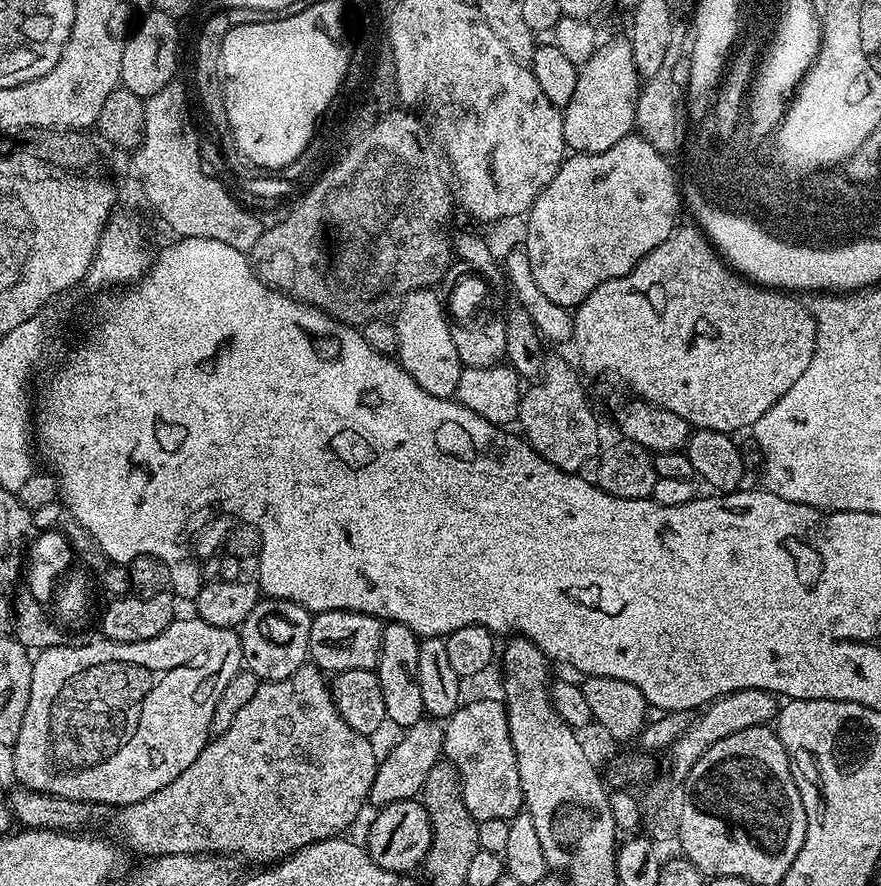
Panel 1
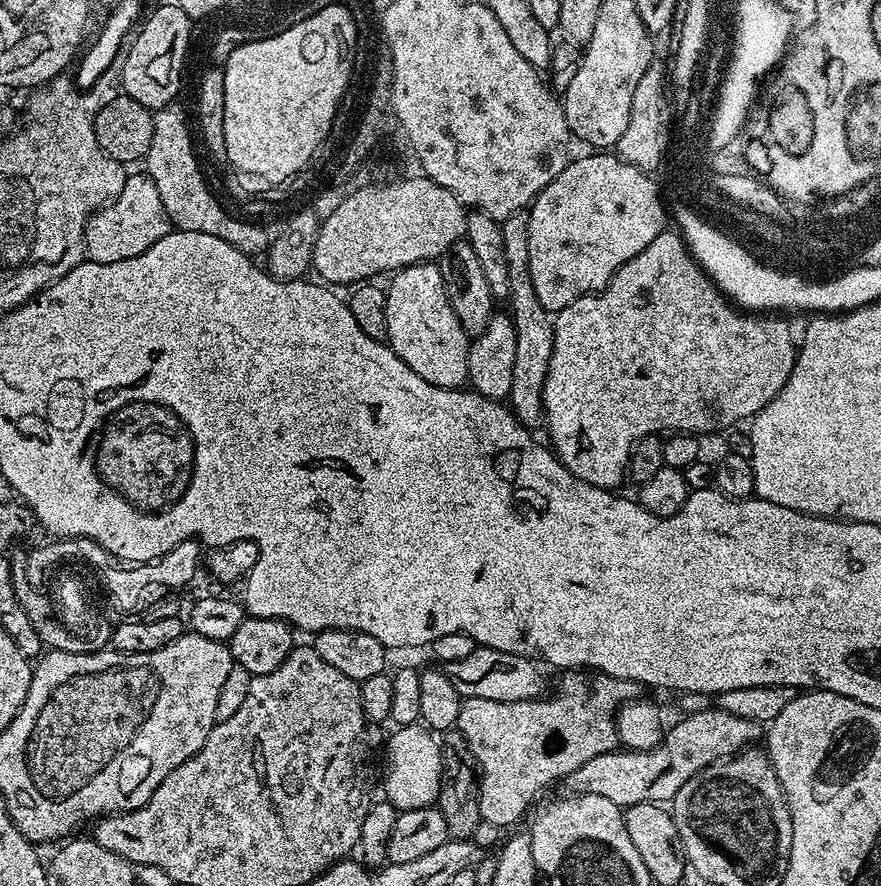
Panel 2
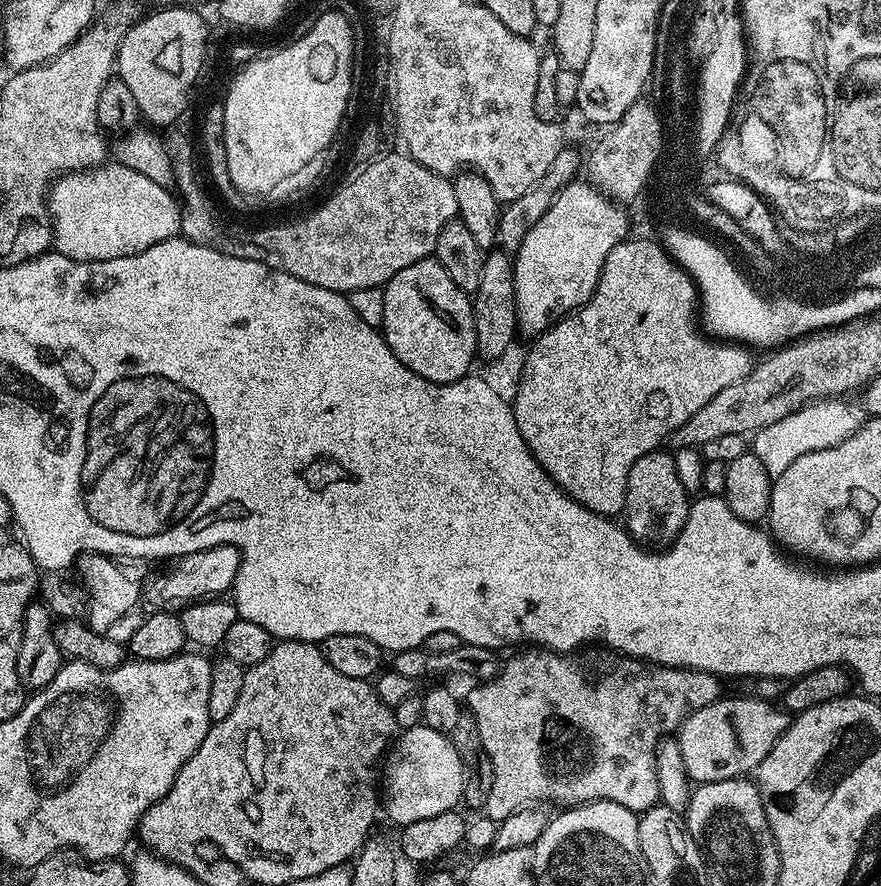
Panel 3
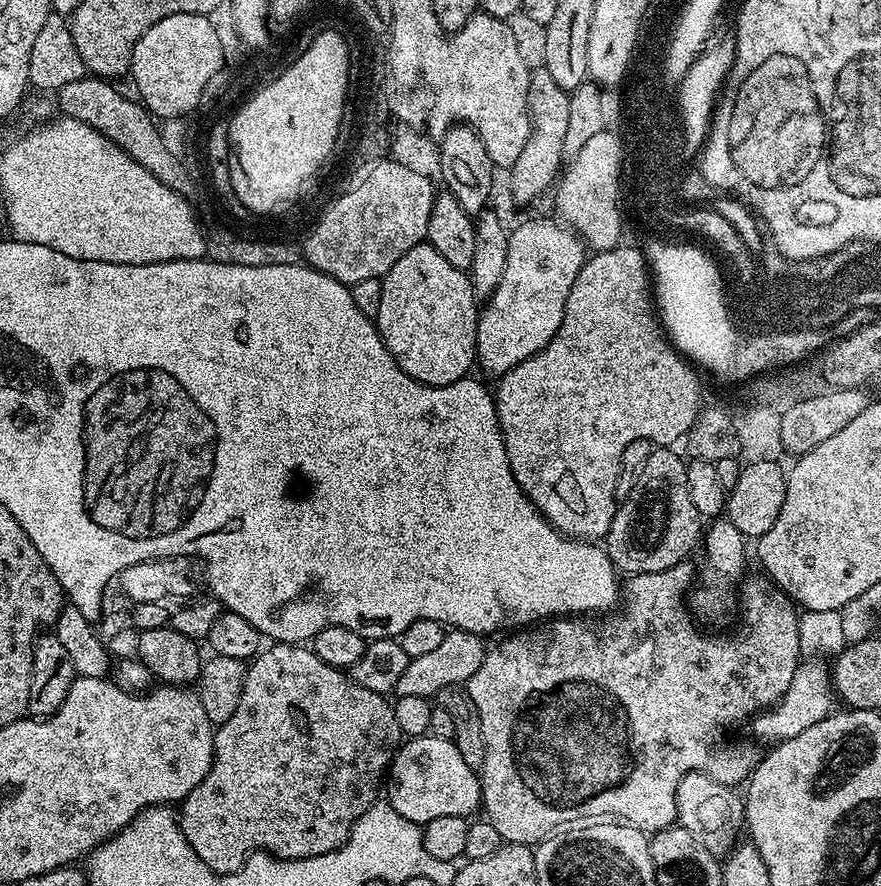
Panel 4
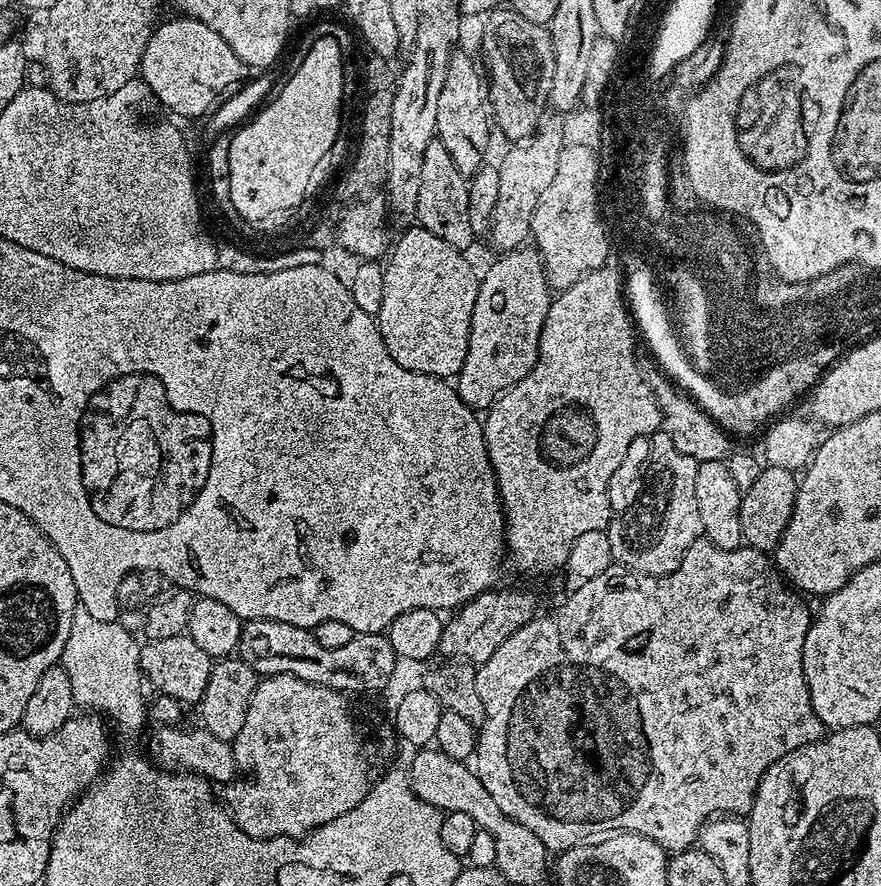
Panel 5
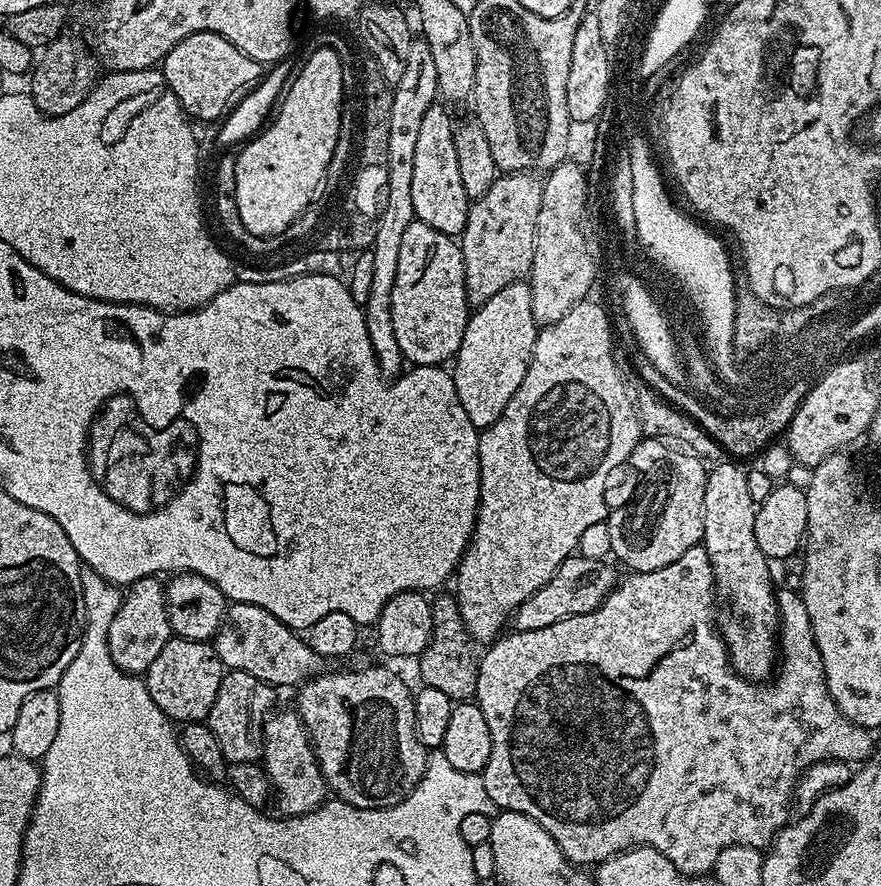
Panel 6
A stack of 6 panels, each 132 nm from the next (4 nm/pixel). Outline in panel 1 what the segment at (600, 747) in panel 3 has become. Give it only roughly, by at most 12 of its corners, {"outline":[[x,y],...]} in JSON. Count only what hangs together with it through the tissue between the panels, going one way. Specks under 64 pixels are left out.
{"outline":[[499,699],[461,703],[444,724],[477,822],[521,811],[508,714]]}

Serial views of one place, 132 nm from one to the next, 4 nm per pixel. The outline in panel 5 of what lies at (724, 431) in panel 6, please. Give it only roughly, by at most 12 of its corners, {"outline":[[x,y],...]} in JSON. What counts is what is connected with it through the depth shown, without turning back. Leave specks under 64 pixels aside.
{"outline":[[674,320],[643,329],[657,369],[736,438],[771,425],[826,371],[814,358],[721,395],[688,367]]}

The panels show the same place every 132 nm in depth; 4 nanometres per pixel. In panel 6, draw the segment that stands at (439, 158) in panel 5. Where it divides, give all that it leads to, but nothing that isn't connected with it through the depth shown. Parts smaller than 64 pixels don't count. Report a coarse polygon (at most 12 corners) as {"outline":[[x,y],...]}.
{"outline":[[437,102],[422,118],[410,198],[426,226],[459,237],[462,190],[454,119]]}

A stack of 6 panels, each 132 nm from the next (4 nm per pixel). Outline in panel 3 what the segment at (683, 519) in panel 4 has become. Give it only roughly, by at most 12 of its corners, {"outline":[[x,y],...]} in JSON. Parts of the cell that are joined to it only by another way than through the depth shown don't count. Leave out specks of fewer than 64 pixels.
{"outline":[[675,455],[630,466],[622,520],[641,546],[671,544],[690,493]]}

